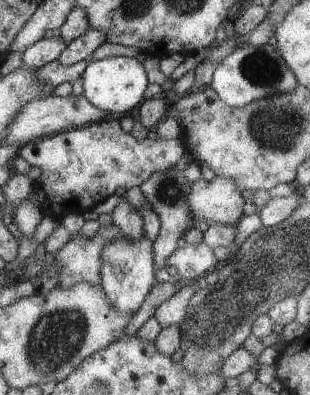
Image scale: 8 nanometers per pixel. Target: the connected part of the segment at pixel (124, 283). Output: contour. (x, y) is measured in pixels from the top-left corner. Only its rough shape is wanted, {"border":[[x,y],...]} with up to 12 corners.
{"border":[[122,236],[103,248],[101,288],[133,315],[153,288],[153,244]]}

